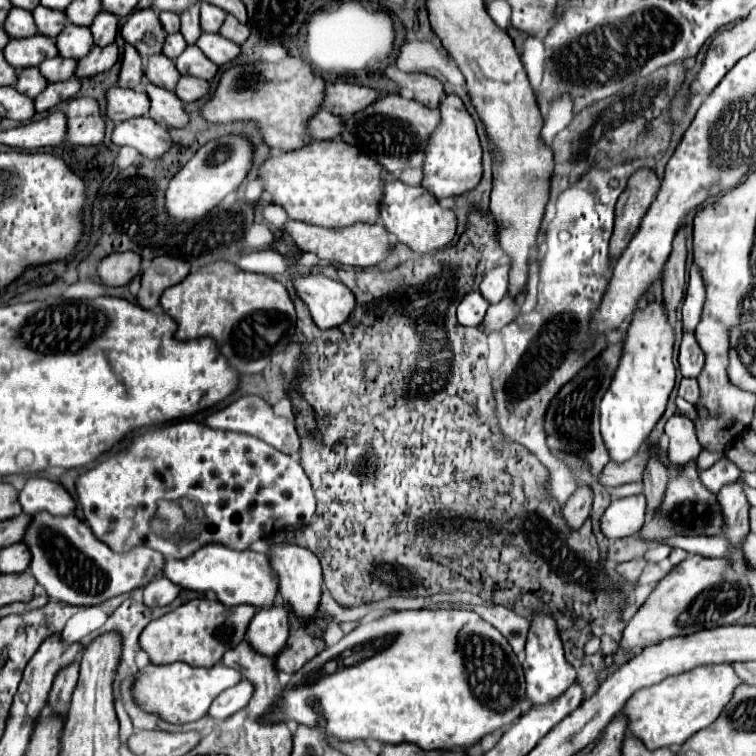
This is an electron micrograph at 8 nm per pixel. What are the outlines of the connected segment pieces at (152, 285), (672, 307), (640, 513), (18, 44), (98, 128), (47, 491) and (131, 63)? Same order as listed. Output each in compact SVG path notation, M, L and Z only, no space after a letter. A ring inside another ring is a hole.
M158 256L150 262L146 272L142 274L142 288L136 296L138 304L146 310L156 308L162 292L178 282L182 282L190 272L190 264L172 258L172 256Z
M680 226L672 242L670 258L664 266L664 274L662 274L664 304L672 322L674 322L676 306L680 304L682 292L684 292L684 268L686 268L686 238L684 238L684 226Z
M642 494L620 498L606 508L600 520L600 528L608 538L628 538L642 528L644 514L646 514L646 500Z
M38 34L30 38L12 38L4 48L4 56L14 68L22 70L22 68L38 66L46 58L58 56L58 48L56 48L56 40Z
M72 98L66 104L68 142L80 146L94 146L104 140L106 122L94 98Z
M30 478L20 492L20 504L26 514L48 512L52 516L72 514L76 510L74 498L64 490L62 484L46 478Z
M126 44L124 48L124 60L122 60L122 68L120 68L120 86L122 88L134 88L140 84L144 76L144 68L142 68L142 58L136 52L136 48L132 48L130 44Z

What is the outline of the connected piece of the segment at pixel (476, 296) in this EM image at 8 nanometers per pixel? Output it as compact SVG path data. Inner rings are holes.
M480 292L466 294L458 304L458 322L462 326L478 326L480 320L484 320L488 310L488 302L480 296Z

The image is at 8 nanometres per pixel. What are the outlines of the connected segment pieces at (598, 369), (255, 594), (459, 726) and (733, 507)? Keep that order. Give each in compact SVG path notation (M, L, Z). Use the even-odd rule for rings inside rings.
M618 344L614 348L606 348L592 364L588 364L574 380L570 380L556 394L556 400L552 400L552 404L546 412L546 420L544 420L546 432L552 436L554 434L560 436L564 440L566 452L572 452L572 454L588 460L592 466L592 474L596 474L596 476L600 476L602 468L610 462L608 448L600 436L600 400L602 400L604 392L608 390L608 384L616 372L620 352L622 352L622 344Z
M208 544L186 560L168 558L164 564L164 572L166 578L170 578L174 584L180 584L186 590L196 590L196 592L212 590L216 598L228 608L238 604L270 608L278 594L278 576L276 572L272 572L268 554L258 554L254 550L232 552L222 544Z
M404 610L404 612L394 612L388 616L382 616L378 620L372 620L368 624L356 626L350 634L346 634L338 644L318 652L304 668L300 668L296 674L292 674L290 684L282 690L282 700L276 706L274 712L270 712L264 722L282 722L292 718L298 724L306 726L316 726L318 718L322 716L326 720L326 734L332 738L340 740L378 740L382 744L400 744L400 742L412 742L424 750L452 750L452 748L470 748L478 744L484 736L496 732L498 728L512 724L520 714L520 702L526 694L526 684L524 684L524 670L522 664L518 662L516 654L512 652L508 640L488 622L484 622L478 614L468 612L468 610ZM314 696L316 702L322 708L322 714L318 714L314 708L308 706L308 698Z
M738 480L734 484L724 486L718 492L718 500L720 500L720 506L724 508L724 522L726 522L726 528L722 534L732 544L742 546L742 540L750 532L750 522L748 522L750 504L744 494L744 482Z

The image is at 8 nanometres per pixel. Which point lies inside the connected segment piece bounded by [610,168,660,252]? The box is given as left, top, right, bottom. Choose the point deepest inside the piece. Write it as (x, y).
(643, 185)

